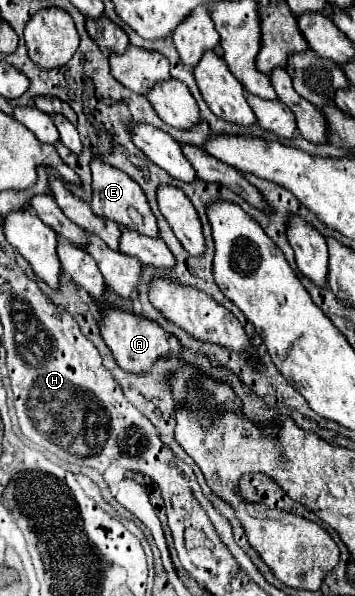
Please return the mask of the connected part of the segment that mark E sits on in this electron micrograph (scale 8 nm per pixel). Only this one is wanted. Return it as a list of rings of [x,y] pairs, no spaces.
[[[93,158],[89,168],[91,168],[91,190],[93,190],[91,210],[97,216],[111,218],[119,226],[137,230],[139,234],[145,234],[145,236],[157,236],[159,234],[155,216],[153,216],[149,204],[147,204],[147,198],[145,198],[143,190],[137,186],[137,182],[133,182],[125,172],[121,172],[113,166],[105,166],[105,162],[101,162],[99,158]]]

